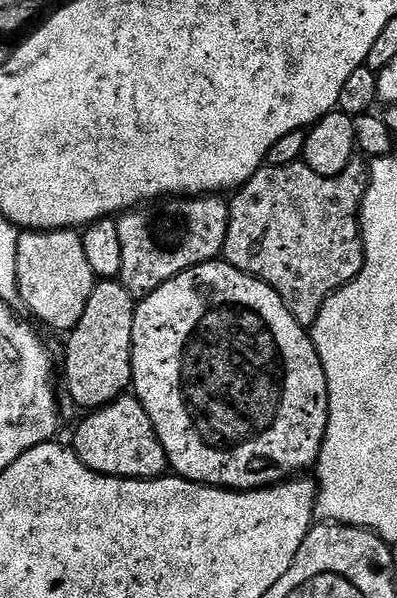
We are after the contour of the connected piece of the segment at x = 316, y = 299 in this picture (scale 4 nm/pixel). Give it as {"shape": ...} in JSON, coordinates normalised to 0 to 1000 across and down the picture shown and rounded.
{"shape":[[[904,261],[887,264],[869,288],[849,294],[798,294],[798,288],[766,278],[761,269],[725,278],[665,274],[610,314],[589,319],[584,331],[592,333],[579,333],[577,388],[567,395],[559,436],[678,475],[678,482],[718,502],[728,522],[738,522],[766,548],[791,545],[819,502],[894,467],[914,446],[919,421],[909,353],[929,278],[912,268]]]}

